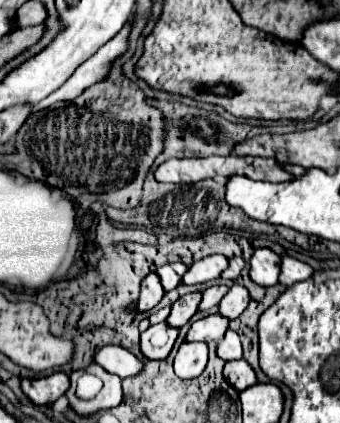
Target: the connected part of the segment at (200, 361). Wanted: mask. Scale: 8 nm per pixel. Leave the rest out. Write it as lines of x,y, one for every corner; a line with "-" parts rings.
182,343
174,357
174,371
182,379
198,377
208,361
208,345
206,343

